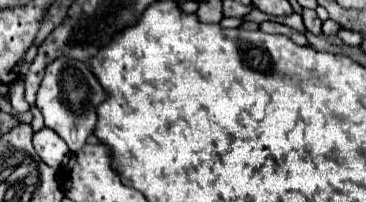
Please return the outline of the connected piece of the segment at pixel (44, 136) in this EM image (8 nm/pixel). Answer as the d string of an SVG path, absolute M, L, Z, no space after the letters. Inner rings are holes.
M46 126L34 132L34 148L38 156L52 168L62 168L66 164L66 158L70 156L66 142Z

